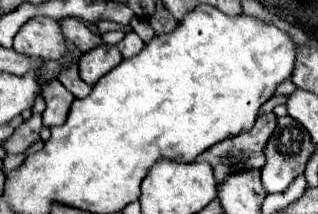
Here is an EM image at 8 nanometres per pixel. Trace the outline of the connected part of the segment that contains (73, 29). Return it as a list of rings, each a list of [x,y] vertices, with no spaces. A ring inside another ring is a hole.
[[[64,18],[64,20],[58,20],[60,24],[60,30],[64,34],[64,38],[72,40],[80,52],[86,52],[98,44],[102,44],[102,38],[92,34],[84,22],[76,20],[76,18]]]

